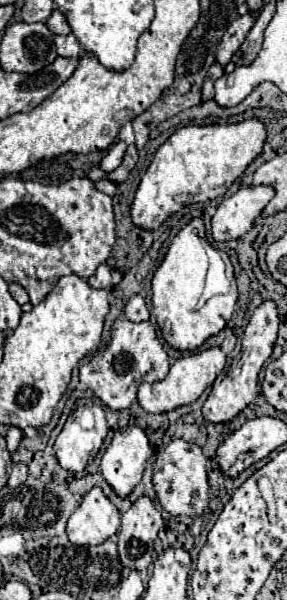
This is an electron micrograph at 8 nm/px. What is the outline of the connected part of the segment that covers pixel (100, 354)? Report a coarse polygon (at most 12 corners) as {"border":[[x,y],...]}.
{"border":[[148,321],[112,325],[80,381],[112,411],[168,375]]}

